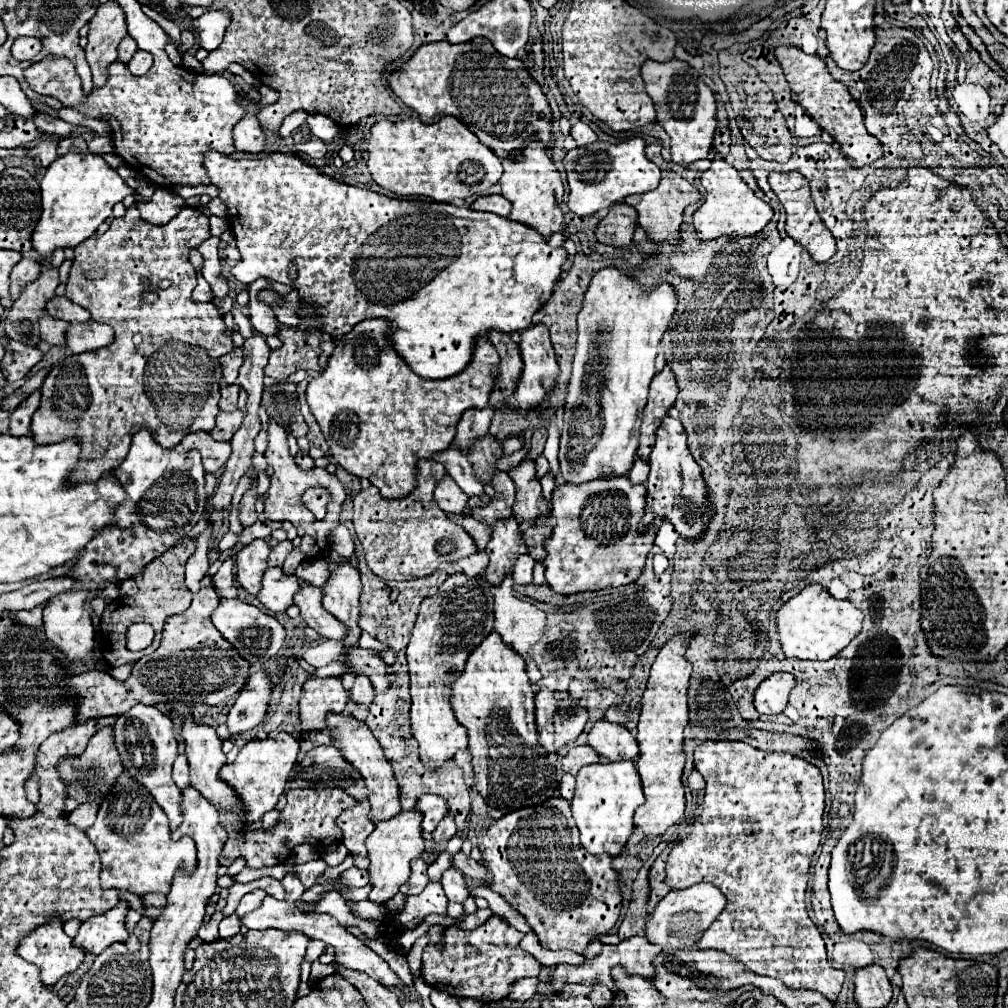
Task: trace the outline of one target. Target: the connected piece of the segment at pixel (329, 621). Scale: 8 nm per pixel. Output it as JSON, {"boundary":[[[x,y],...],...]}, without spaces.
{"boundary":[[[302,584],[300,590],[294,594],[294,604],[300,608],[300,616],[306,620],[306,624],[312,626],[320,636],[344,642],[348,626],[344,626],[344,622],[340,622],[336,616],[328,614],[322,608],[320,588]]]}

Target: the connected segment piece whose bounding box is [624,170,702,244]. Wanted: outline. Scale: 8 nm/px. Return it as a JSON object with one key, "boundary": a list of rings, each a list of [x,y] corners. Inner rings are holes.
{"boundary":[[[662,170],[662,180],[660,180],[656,190],[650,190],[650,192],[644,192],[644,194],[632,194],[632,196],[624,198],[624,202],[636,208],[638,224],[646,230],[650,240],[654,240],[654,242],[666,240],[666,242],[676,244],[678,238],[680,238],[678,230],[680,230],[680,224],[682,224],[684,208],[692,202],[698,202],[700,198],[702,198],[702,194],[698,192],[698,188],[692,186],[688,180],[684,180],[678,172]]]}

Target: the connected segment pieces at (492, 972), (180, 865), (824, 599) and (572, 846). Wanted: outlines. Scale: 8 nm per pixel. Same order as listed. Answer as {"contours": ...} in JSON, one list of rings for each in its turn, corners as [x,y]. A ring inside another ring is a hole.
{"contours":[[[[492,916],[472,932],[450,926],[444,932],[444,950],[436,950],[436,946],[424,948],[422,978],[436,990],[444,990],[456,998],[476,998],[482,1002],[502,1000],[508,996],[512,982],[540,974],[538,960],[518,946],[522,936],[522,932],[514,930],[500,916]]],[[[126,772],[118,778],[112,794],[104,798],[98,818],[86,830],[86,836],[100,854],[102,888],[116,888],[120,892],[132,892],[138,896],[148,892],[168,894],[176,872],[192,874],[196,870],[194,840],[190,836],[182,836],[178,842],[174,842],[170,838],[166,814],[148,796],[148,790],[136,784]]],[[[808,584],[794,598],[784,602],[776,612],[776,630],[782,652],[802,660],[828,660],[836,656],[860,632],[864,614],[848,600],[838,600],[820,584]]],[[[548,798],[544,804],[508,812],[490,824],[480,848],[494,874],[492,890],[526,918],[542,948],[582,954],[596,936],[608,934],[616,924],[622,892],[620,874],[612,868],[614,858],[592,856],[582,848],[568,800]]]]}

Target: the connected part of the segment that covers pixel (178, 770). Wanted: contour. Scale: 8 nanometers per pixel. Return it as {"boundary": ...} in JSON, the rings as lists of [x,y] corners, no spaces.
{"boundary":[[[178,754],[176,762],[174,762],[174,774],[172,774],[174,782],[178,788],[184,788],[188,786],[188,762],[186,762],[186,756],[184,754]]]}

